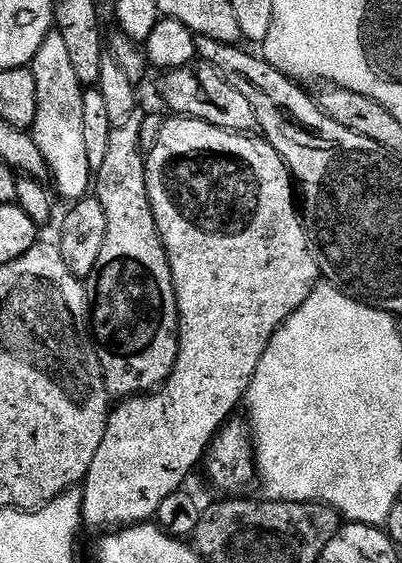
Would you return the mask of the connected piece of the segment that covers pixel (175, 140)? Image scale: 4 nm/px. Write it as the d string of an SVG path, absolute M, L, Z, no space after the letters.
M176 115L170 116L168 119L170 121L163 122L161 130L157 133L157 142L154 143L153 150L148 150L145 170L147 171L147 195L151 203L151 211L155 215L161 242L167 251L177 296L177 314L181 317L181 332L177 339L177 358L171 375L160 389L122 400L118 404L121 406L118 409L116 406L110 412L107 431L103 435L103 443L99 443L99 451L95 451L95 459L91 459L91 467L84 479L83 492L79 497L81 520L86 530L109 531L114 527L149 523L156 518L160 511L160 504L185 485L184 481L188 479L189 472L196 465L198 468L202 464L210 445L213 444L213 438L221 432L221 426L236 414L233 412L236 411L237 405L239 409L244 402L245 395L249 392L249 380L255 375L255 371L259 367L259 359L263 359L263 351L267 351L275 331L285 324L285 320L292 313L299 311L299 307L303 307L303 303L309 298L311 291L319 284L317 258L311 248L309 234L299 216L298 202L295 200L295 182L285 161L275 151L275 147L271 147L269 142L260 136L228 133L226 129L220 129L206 121L196 121L190 117Z

